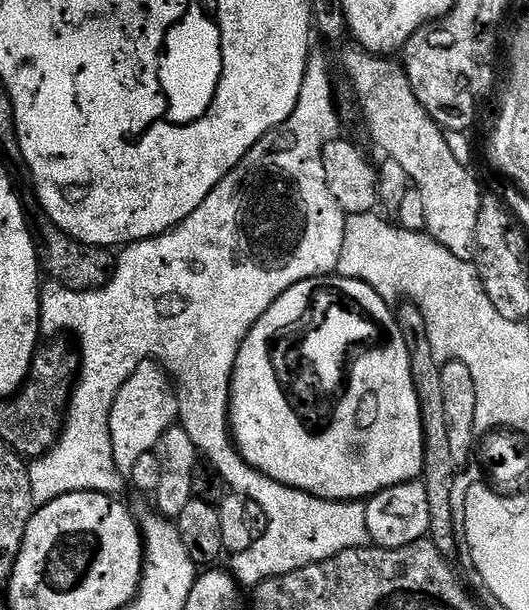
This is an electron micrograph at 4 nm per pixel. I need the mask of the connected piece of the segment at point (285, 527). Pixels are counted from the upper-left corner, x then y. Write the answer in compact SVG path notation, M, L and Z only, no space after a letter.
M315 52L307 59L307 71L305 72L305 80L301 84L301 96L297 100L297 108L289 116L287 123L283 126L278 126L270 134L266 134L239 161L239 165L223 177L221 184L217 184L217 188L213 188L213 192L209 192L209 196L205 196L202 204L181 225L173 227L166 234L158 234L155 238L146 238L140 242L130 243L120 253L124 254L121 256L118 255L115 263L115 273L111 281L99 290L66 290L64 286L58 284L47 284L42 287L39 296L39 329L44 335L51 334L47 336L58 335L55 334L58 330L68 330L69 333L76 334L79 337L77 349L81 355L81 365L75 389L71 391L71 401L67 408L67 417L63 424L63 431L59 433L59 441L55 443L55 447L49 453L34 459L27 467L29 484L31 485L36 507L44 506L61 496L69 496L77 492L93 492L94 494L119 496L119 493L123 490L123 480L125 484L125 478L113 460L113 444L109 437L111 409L115 403L117 392L121 392L125 380L129 380L129 376L133 376L133 372L141 363L154 360L174 379L173 385L179 396L178 421L181 423L183 430L189 432L189 440L193 440L195 449L199 451L205 462L208 462L227 481L228 487L226 489L228 491L237 493L247 499L248 502L258 507L261 514L261 509L263 509L263 514L267 517L267 531L264 534L262 531L261 536L256 537L254 544L245 552L234 555L232 562L235 563L229 566L230 573L244 587L254 588L260 586L260 584L270 578L276 578L282 574L300 570L309 564L324 562L346 550L357 550L366 547L371 542L369 524L367 523L367 508L362 501L326 502L324 498L314 498L314 496L306 494L303 490L294 490L285 484L275 482L269 476L262 474L261 471L254 470L242 458L239 451L235 449L235 444L231 436L231 374L235 371L235 361L237 360L239 349L245 340L245 336L253 328L253 324L257 324L257 320L261 320L261 316L265 316L267 309L289 288L293 288L293 284L301 284L301 280L325 278L334 275L339 269L341 244L345 244L345 224L347 223L348 215L344 214L341 207L337 204L337 200L330 198L327 193L327 181L325 180L325 168L323 167L323 150L330 142L334 142L336 138L340 137L340 134L339 114L335 111L335 94L331 91L331 70L327 67L326 60L319 55L319 52Z

